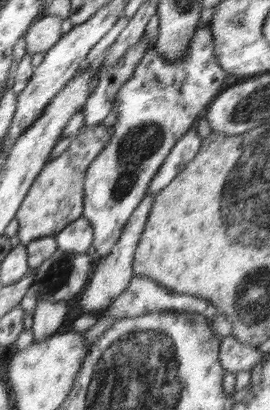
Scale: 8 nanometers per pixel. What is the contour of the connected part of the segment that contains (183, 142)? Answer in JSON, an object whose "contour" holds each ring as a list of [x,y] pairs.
{"contour":[[[195,125],[184,136],[181,136],[172,147],[166,160],[164,160],[164,164],[161,164],[159,172],[156,173],[156,176],[149,184],[147,195],[150,193],[156,194],[165,186],[168,186],[172,179],[180,174],[181,169],[196,156],[200,145],[201,138]]]}

